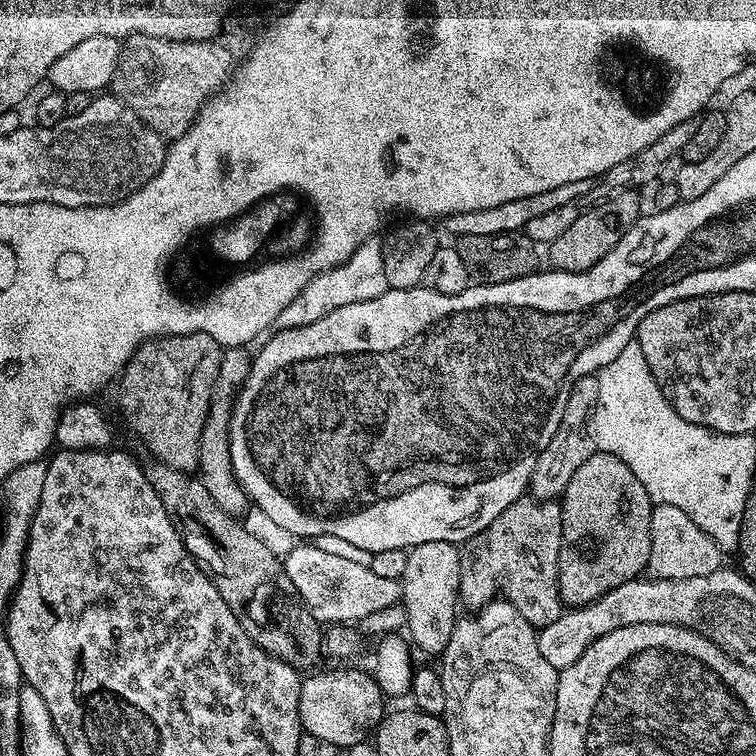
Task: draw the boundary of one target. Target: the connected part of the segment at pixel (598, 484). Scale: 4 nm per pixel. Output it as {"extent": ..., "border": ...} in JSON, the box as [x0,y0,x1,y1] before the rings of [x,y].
{"extent":[558,450,653,608],"border":[[[594,450],[566,486],[559,501],[562,510],[562,542],[558,558],[558,590],[560,599],[568,608],[580,608],[597,600],[602,594],[622,586],[622,582],[637,579],[647,569],[650,558],[650,518],[653,502],[646,494],[646,486],[634,478],[634,474],[622,458]]]}

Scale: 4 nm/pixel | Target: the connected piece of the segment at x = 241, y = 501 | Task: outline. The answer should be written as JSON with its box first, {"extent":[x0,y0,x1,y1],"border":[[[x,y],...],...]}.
{"extent":[198,347,253,517],"border":[[[225,347],[220,354],[220,365],[218,366],[218,378],[212,391],[210,410],[206,414],[206,422],[202,426],[200,438],[200,466],[198,479],[210,490],[210,498],[222,506],[232,516],[243,517],[243,512],[250,508],[250,501],[242,486],[236,480],[236,475],[230,462],[230,448],[228,446],[228,422],[232,413],[232,404],[238,395],[240,385],[246,382],[248,371],[252,365],[253,353],[247,347],[238,348]]]}

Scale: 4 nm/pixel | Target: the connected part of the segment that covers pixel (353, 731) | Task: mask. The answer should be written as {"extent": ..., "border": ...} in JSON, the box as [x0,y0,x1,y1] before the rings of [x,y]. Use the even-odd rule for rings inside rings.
{"extent":[298,668,386,750],"border":[[[332,668],[329,672],[313,671],[305,675],[300,682],[300,693],[298,694],[298,718],[300,727],[305,733],[308,732],[316,740],[324,744],[333,744],[336,748],[347,750],[355,744],[365,743],[375,733],[380,721],[386,715],[386,695],[379,688],[376,677],[371,671],[363,672],[360,668]]]}

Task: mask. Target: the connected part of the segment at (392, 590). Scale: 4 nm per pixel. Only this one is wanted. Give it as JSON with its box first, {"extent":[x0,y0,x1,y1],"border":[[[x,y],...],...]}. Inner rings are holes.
{"extent":[283,543,401,626],"border":[[[311,543],[301,544],[304,544],[301,548],[292,548],[288,557],[283,557],[284,575],[288,577],[291,591],[316,621],[328,626],[348,626],[353,622],[362,622],[365,617],[374,614],[374,610],[386,610],[386,606],[401,599],[399,580],[382,578],[374,574],[369,565],[326,554],[326,550]]]}

